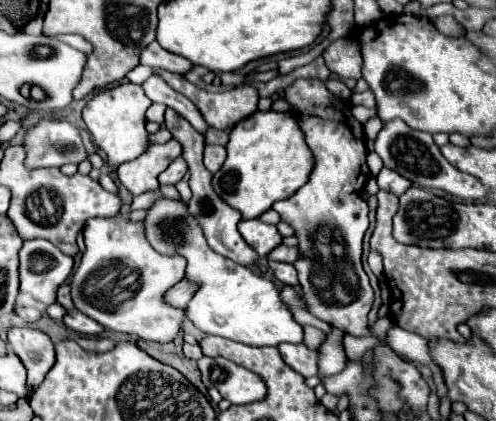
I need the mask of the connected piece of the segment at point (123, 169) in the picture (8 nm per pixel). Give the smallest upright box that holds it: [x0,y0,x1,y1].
[118,138,182,196]

